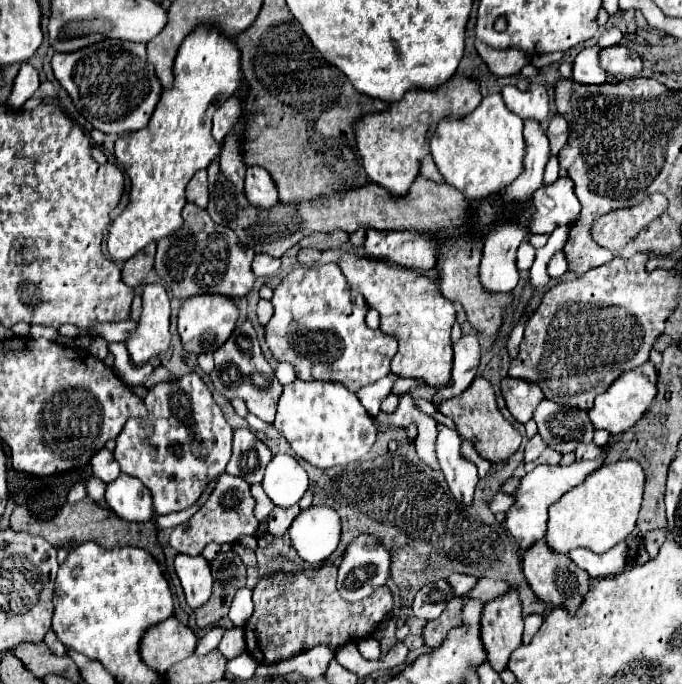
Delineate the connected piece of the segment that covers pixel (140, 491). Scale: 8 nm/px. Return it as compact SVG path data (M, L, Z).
M125 473L107 483L105 501L125 521L147 521L153 517L149 489L139 479Z

